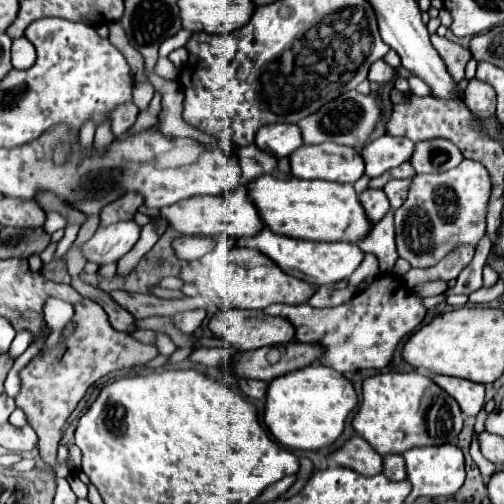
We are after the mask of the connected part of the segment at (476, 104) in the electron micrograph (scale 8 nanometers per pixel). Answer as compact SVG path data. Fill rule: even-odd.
M470 79L470 85L464 93L464 103L474 115L490 117L496 111L496 93L490 85L478 79Z

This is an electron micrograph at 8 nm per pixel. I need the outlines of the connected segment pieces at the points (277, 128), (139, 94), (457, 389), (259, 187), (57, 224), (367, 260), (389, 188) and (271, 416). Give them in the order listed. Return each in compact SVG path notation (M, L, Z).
M276 123L276 125L264 125L256 131L254 139L256 147L274 155L274 157L288 157L302 145L302 135L298 125L288 123Z
M146 81L146 83L136 83L132 97L134 97L134 101L136 101L136 105L138 105L140 111L146 109L148 103L152 101L152 97L154 97L154 87L152 87L152 83L148 83L148 81Z
M436 375L434 383L458 401L464 415L476 415L484 407L484 385L480 383L446 375Z
M272 171L260 175L246 185L250 191L250 201L256 205L264 225L286 237L306 239L306 241L350 241L366 237L372 229L358 195L350 183L332 181L304 181L292 177L292 173Z
M48 213L48 219L44 223L44 229L48 229L48 235L52 235L54 231L58 229L64 229L66 227L66 221L62 215L56 215L56 213Z
M365 254L362 263L351 275L348 284L358 286L365 279L376 277L378 274L379 263L377 258L373 254Z
M396 179L396 181L388 181L388 185L384 187L384 193L392 205L392 209L398 209L404 201L406 201L406 193L408 193L408 179Z
M312 363L284 377L276 377L268 385L264 423L278 443L290 449L322 449L334 443L342 431L346 417L356 407L356 391L352 383L338 371Z

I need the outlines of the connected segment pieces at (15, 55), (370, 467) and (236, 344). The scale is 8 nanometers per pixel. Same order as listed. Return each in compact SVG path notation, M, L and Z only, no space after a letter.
M26 37L12 41L12 65L16 69L28 69L34 63L34 59L36 59L34 45Z
M360 435L350 437L338 451L328 455L340 467L358 471L360 475L382 473L382 455L378 455Z
M226 309L216 313L208 323L210 331L238 351L282 345L294 339L294 327L284 317L272 317L264 311Z

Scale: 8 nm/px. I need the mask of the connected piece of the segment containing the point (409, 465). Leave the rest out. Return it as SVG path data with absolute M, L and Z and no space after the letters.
M456 445L416 447L404 453L406 479L412 483L414 497L446 497L454 495L464 483L464 455Z

